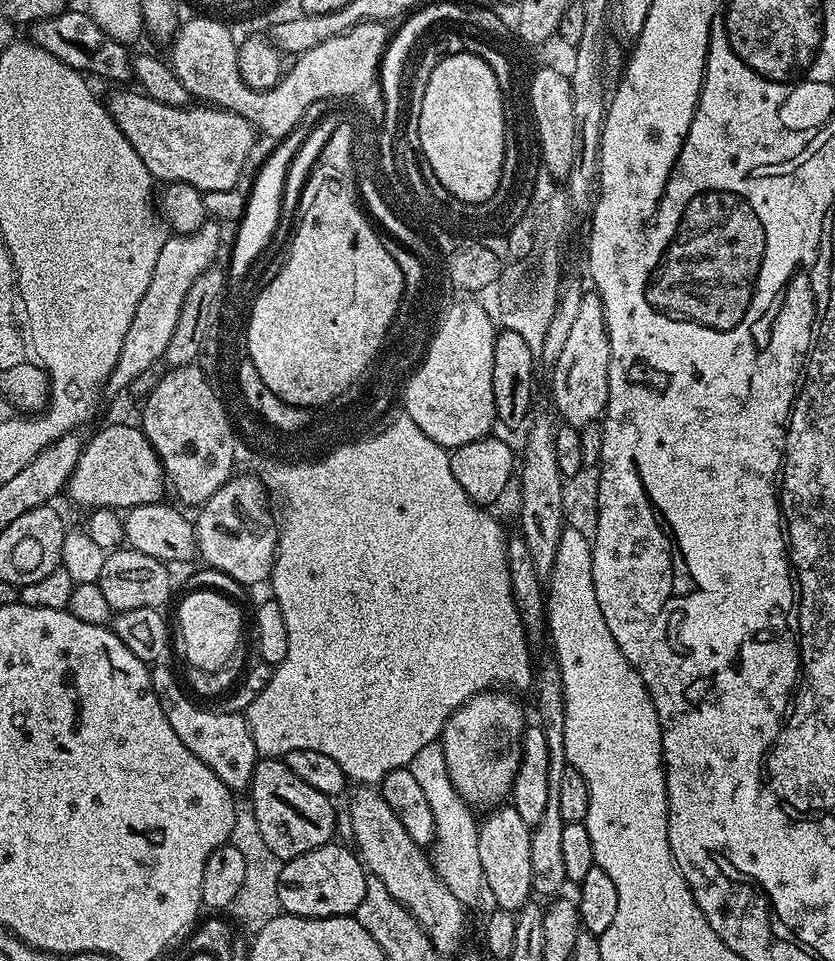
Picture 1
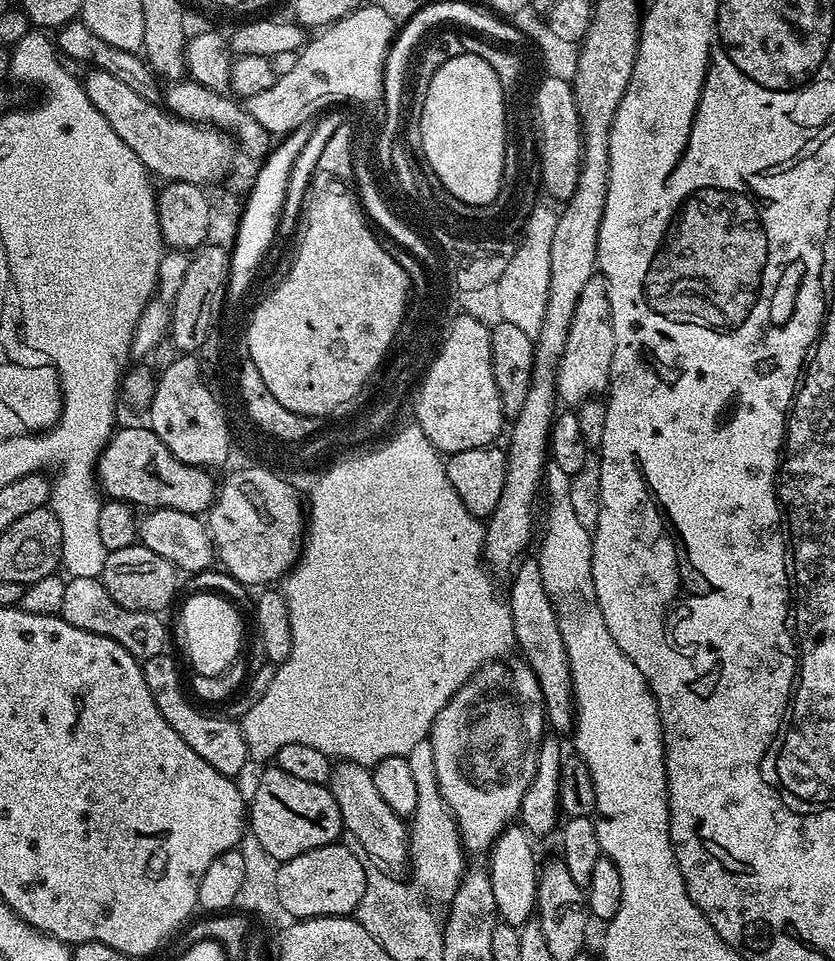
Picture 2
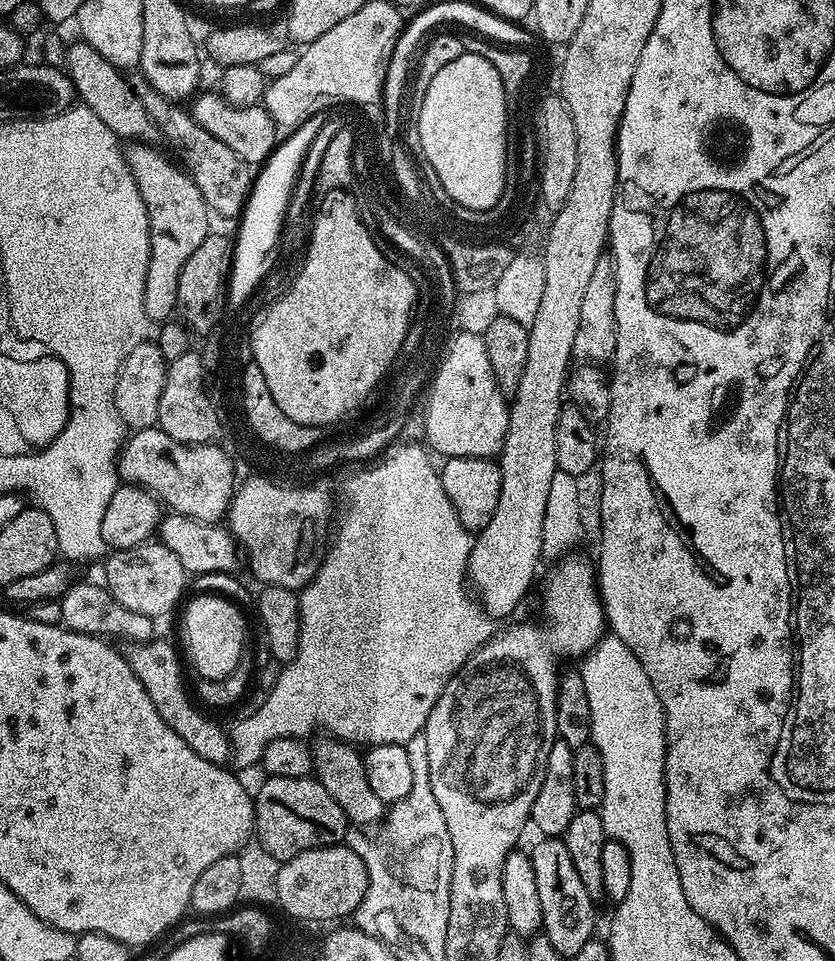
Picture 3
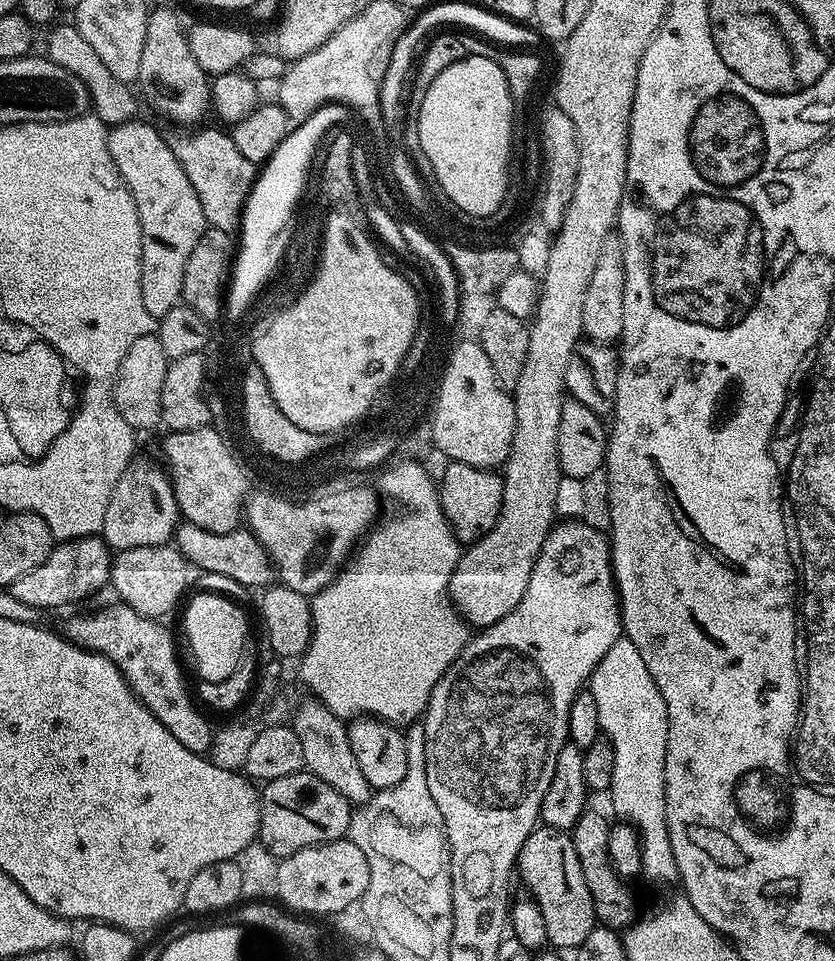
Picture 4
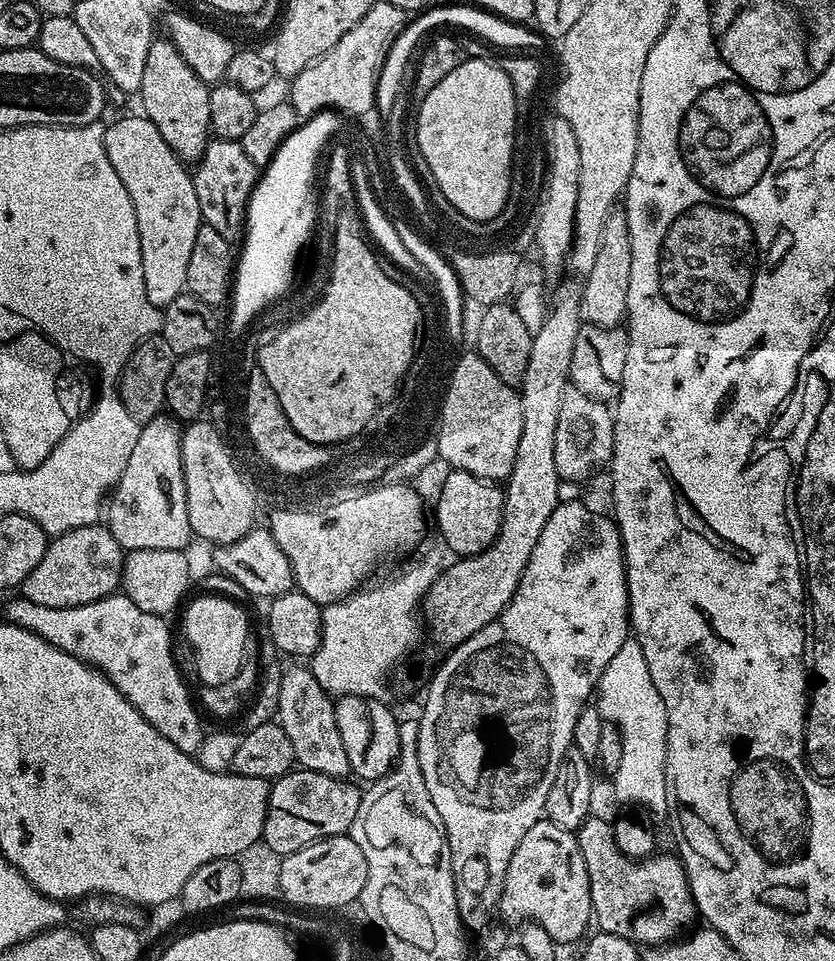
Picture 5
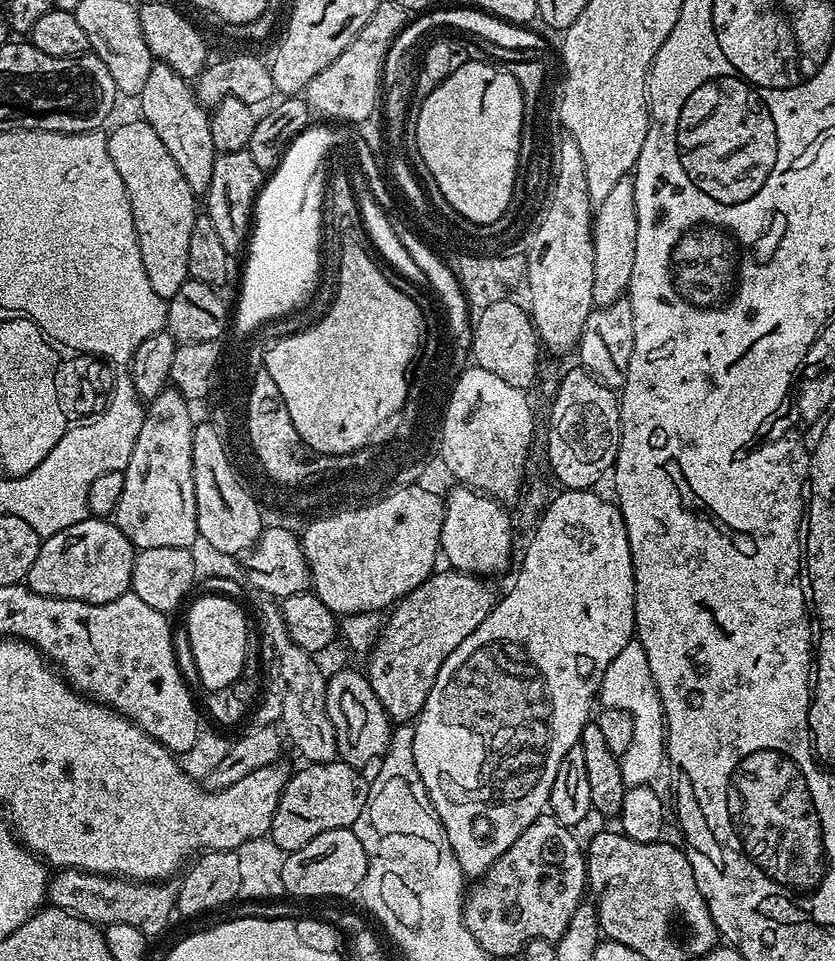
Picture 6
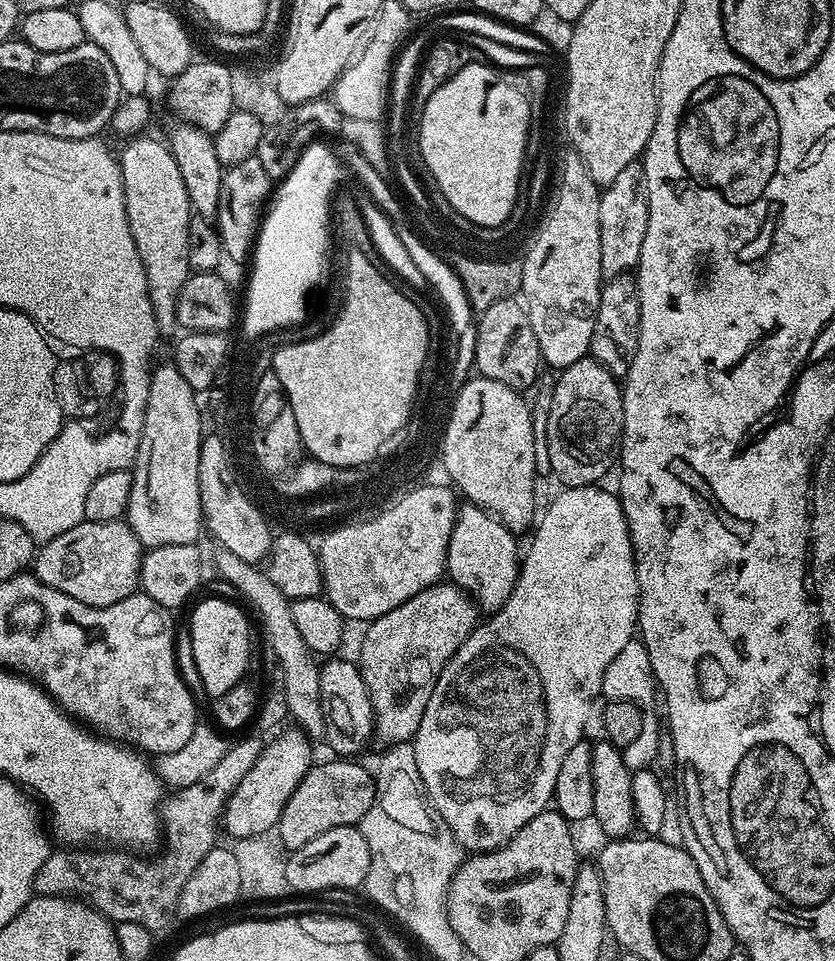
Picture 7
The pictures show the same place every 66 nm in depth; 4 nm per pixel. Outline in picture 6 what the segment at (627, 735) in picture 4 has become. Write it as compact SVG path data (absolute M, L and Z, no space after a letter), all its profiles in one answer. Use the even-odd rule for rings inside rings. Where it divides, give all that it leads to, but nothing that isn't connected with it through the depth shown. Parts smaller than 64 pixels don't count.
M634 638L626 646L622 646L618 658L614 658L610 666L606 666L598 700L603 707L626 710L626 714L634 718L634 742L630 742L630 750L620 760L625 784L651 785L652 779L659 774L660 767L663 769L666 764L666 729L664 707L650 674L650 662L646 662L646 650L642 650L639 640Z

